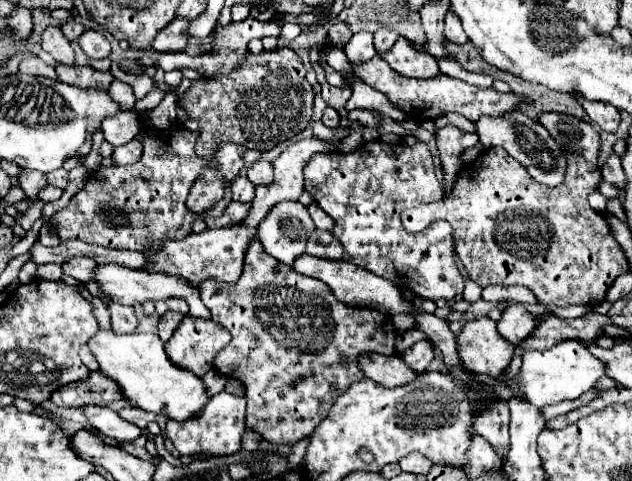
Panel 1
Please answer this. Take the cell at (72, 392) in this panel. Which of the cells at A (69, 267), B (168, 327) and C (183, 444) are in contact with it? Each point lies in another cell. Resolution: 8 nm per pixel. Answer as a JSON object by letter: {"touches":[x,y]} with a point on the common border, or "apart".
{"A":"apart","B":"apart","C":"apart"}

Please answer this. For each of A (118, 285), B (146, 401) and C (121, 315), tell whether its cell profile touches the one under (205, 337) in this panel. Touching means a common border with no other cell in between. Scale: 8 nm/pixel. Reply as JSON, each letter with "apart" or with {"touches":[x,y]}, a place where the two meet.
{"A":{"touches":[198,317]},"B":{"touches":[179,366]},"C":"apart"}

